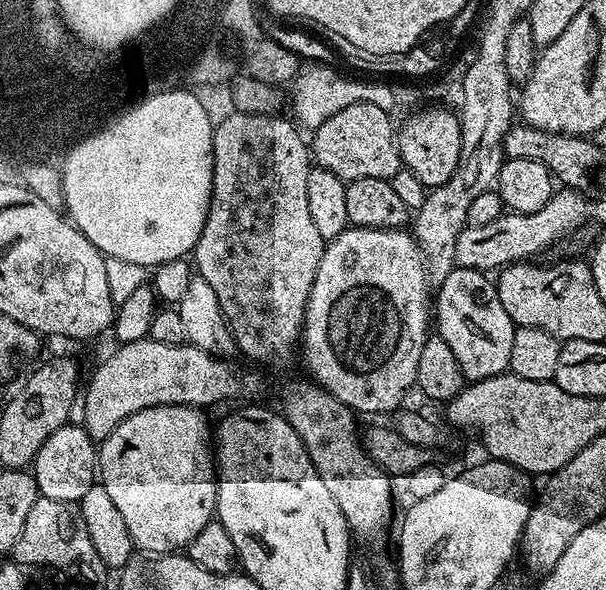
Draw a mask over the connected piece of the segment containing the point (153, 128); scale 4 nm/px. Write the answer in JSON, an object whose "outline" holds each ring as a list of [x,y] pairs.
{"outline":[[[165,88],[163,91],[153,92],[148,95],[140,105],[131,106],[127,111],[121,112],[117,121],[109,123],[105,129],[97,131],[93,137],[80,141],[64,157],[60,182],[64,184],[64,209],[73,225],[98,247],[105,258],[126,260],[145,267],[155,267],[167,261],[178,261],[187,258],[193,252],[202,235],[202,227],[206,227],[206,215],[210,211],[210,199],[212,198],[212,131],[214,128],[213,118],[208,118],[208,109],[195,97],[195,92],[187,88]]]}

